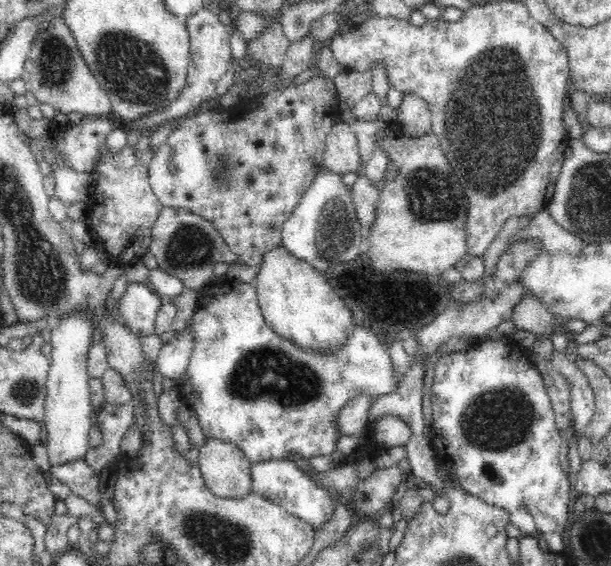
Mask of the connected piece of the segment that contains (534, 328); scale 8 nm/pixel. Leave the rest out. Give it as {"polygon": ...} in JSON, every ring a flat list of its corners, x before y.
{"polygon":[[527,292,524,294,510,317,516,329,525,329,540,337,542,335,549,337,553,332,557,332,559,328,554,324,555,320,542,300,538,300,536,296,529,295]]}

